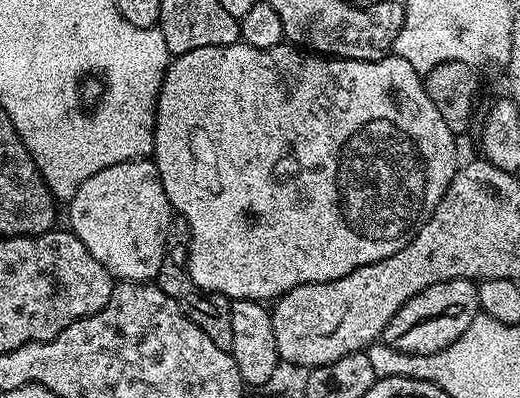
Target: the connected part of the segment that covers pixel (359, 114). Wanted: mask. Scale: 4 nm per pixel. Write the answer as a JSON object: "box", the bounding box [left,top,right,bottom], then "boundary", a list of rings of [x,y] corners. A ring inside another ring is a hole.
{"box":[152,42,460,302],"boundary":[[[239,42],[236,44],[221,44],[220,46],[200,46],[200,50],[188,50],[188,54],[180,54],[171,59],[160,86],[158,111],[154,113],[154,151],[152,159],[158,167],[160,182],[164,186],[164,194],[168,198],[171,209],[181,219],[188,221],[190,224],[190,258],[188,267],[195,289],[201,290],[206,294],[217,294],[230,302],[235,300],[270,302],[301,284],[315,284],[316,282],[328,282],[336,278],[344,278],[344,274],[352,274],[354,268],[388,258],[392,254],[399,252],[404,246],[408,246],[408,242],[412,242],[412,238],[416,233],[430,221],[430,216],[444,198],[454,173],[460,167],[458,144],[454,140],[457,140],[455,132],[448,130],[448,125],[444,123],[444,118],[440,118],[440,110],[436,110],[436,102],[432,102],[432,98],[428,98],[423,77],[416,70],[412,70],[412,65],[409,62],[404,62],[404,58],[387,54],[381,60],[339,60],[311,54],[309,51],[297,46],[291,46],[286,42],[271,48],[257,48],[251,44]]]}

